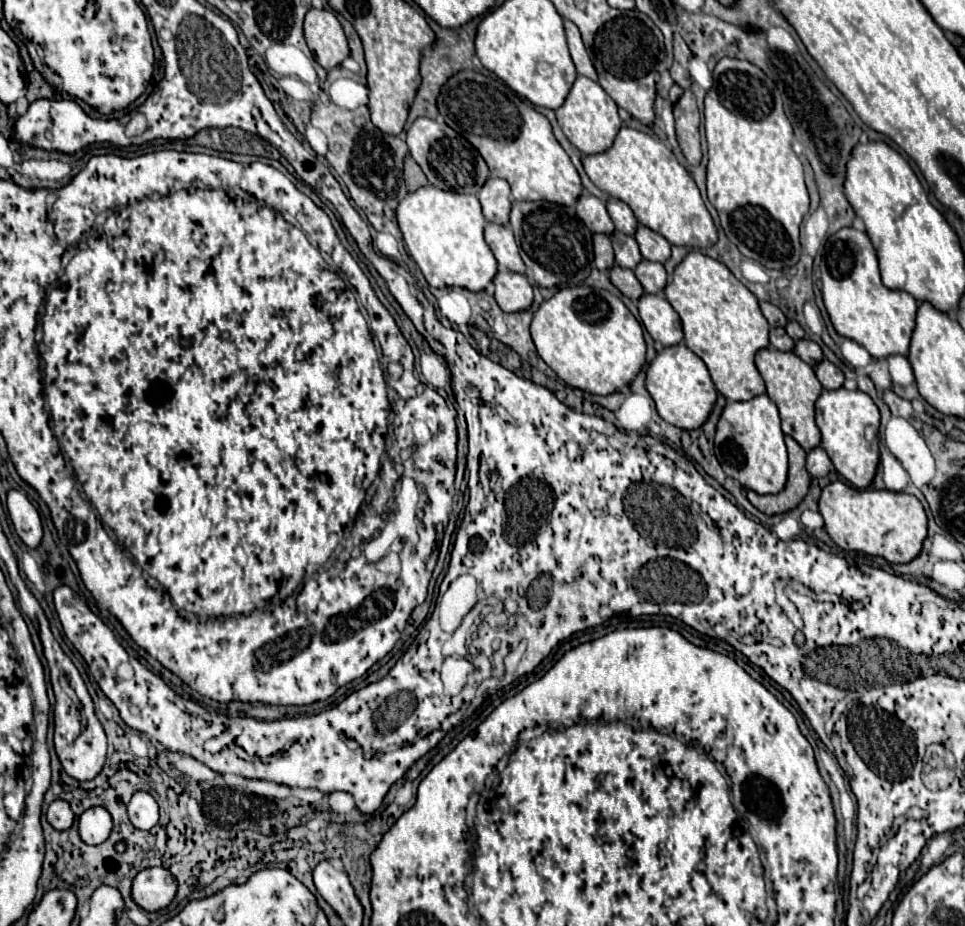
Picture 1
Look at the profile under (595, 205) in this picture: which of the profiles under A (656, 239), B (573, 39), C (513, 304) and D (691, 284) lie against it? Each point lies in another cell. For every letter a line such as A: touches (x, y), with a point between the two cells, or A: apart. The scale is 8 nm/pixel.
A: apart
B: apart
C: apart
D: apart

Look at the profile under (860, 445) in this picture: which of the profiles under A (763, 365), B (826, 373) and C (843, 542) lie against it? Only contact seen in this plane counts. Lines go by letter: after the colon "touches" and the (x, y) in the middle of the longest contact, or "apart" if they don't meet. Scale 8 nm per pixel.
A: touches (815, 419)
B: touches (833, 389)
C: touches (859, 487)

